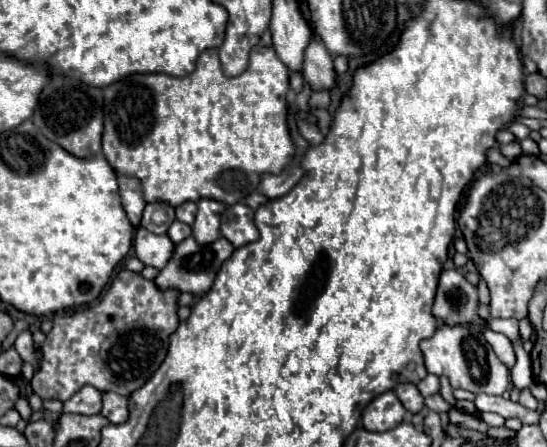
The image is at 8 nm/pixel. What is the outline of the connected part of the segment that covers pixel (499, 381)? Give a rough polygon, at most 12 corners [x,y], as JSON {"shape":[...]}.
{"shape":[[443,325],[421,343],[451,387],[503,395],[509,369],[477,325]]}

